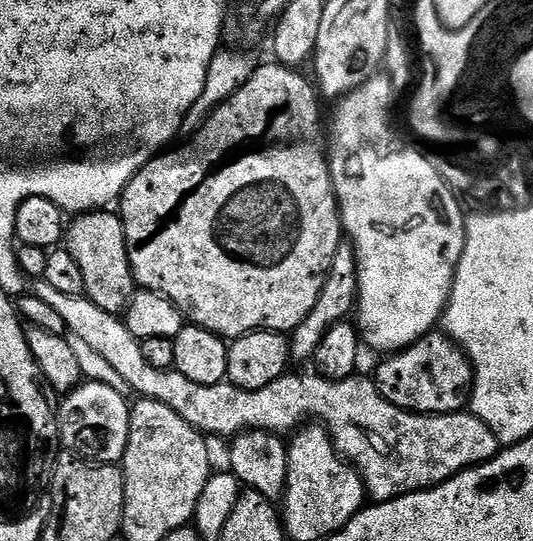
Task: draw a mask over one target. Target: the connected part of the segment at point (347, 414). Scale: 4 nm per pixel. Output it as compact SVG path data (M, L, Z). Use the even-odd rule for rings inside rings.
M45 282L35 283L33 287L33 295L48 302L48 306L52 306L52 310L56 310L60 318L64 318L69 335L79 345L80 343L87 344L128 387L138 391L139 397L155 400L176 410L176 414L180 414L184 422L188 422L203 434L209 434L211 437L212 435L226 436L225 438L233 438L240 432L251 430L286 434L284 432L293 433L303 423L301 420L305 416L319 416L320 419L326 420L322 422L334 442L334 448L347 464L357 468L358 477L362 479L362 484L366 487L366 495L371 501L395 500L413 492L424 492L427 488L435 488L437 484L451 480L453 476L466 471L467 468L473 468L494 459L500 451L498 439L479 416L466 410L445 414L405 412L403 408L398 408L384 399L369 375L355 374L343 380L333 381L323 380L317 374L311 374L311 376L287 374L276 378L276 382L268 382L264 390L244 390L229 382L200 386L196 382L188 382L188 378L184 378L177 370L168 372L152 370L152 366L144 362L140 341L131 335L125 323L115 313L100 310L100 306L96 306L85 298L68 298L64 294L59 294L57 290L52 290L52 286L48 286Z

